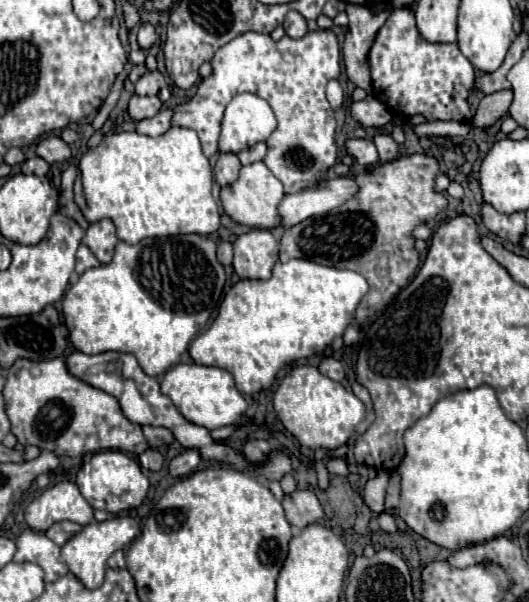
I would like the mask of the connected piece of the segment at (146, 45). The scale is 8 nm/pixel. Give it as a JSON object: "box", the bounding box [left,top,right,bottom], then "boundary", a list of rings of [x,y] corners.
{"box":[138,23,156,51],"boundary":[[[142,23],[140,29],[138,29],[138,45],[142,51],[150,49],[152,45],[156,43],[156,33],[154,33],[154,27],[150,23]]]}

